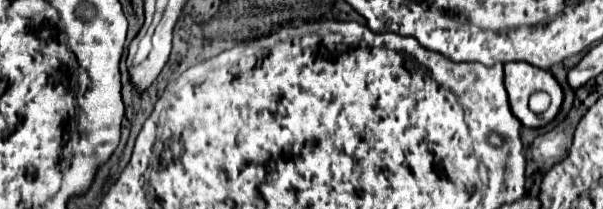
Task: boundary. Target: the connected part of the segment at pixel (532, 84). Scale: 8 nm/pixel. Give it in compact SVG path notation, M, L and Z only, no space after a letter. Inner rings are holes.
M506 63L504 85L508 91L510 109L524 127L548 125L558 115L564 101L564 91L554 75L550 71L540 71L538 67L528 67L528 63ZM536 91L546 91L552 97L550 107L540 115L528 109L528 97Z

